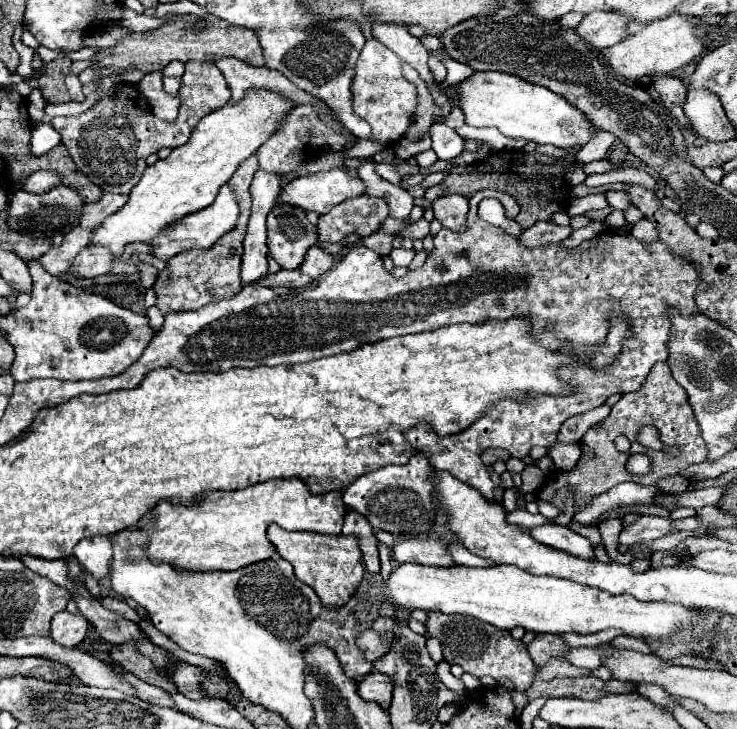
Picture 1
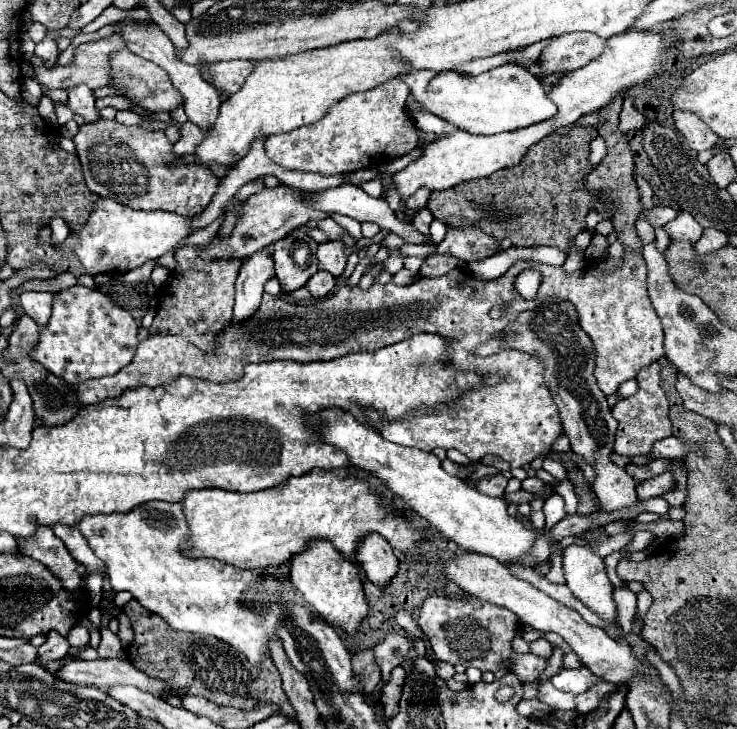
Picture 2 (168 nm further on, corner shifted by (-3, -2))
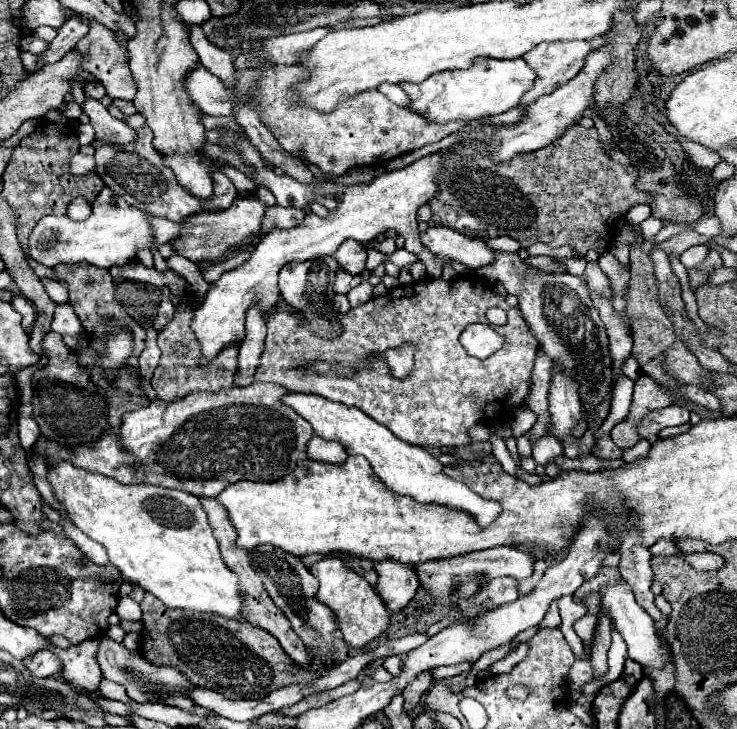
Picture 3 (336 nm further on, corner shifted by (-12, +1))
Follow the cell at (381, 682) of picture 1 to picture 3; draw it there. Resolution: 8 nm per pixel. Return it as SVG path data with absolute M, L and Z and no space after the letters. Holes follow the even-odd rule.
M428 671L416 675L416 679L402 691L402 697L404 697L404 711L412 711L420 705L420 699L422 699L422 693L430 687L430 679L432 675Z

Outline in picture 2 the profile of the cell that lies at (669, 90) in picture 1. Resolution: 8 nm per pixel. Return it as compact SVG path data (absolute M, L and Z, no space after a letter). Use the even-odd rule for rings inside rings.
M673 112L673 118L675 118L675 126L677 130L685 136L687 144L697 150L697 152L703 152L703 150L709 150L717 144L719 136L713 134L711 130L707 130L707 126L703 126L699 120L693 118L693 114L689 112Z

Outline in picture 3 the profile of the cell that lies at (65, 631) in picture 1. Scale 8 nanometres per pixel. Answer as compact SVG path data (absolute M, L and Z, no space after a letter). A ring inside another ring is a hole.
M50 649L38 651L28 663L26 667L32 671L32 675L36 677L56 677L62 671L62 663L58 659L58 655L54 655Z

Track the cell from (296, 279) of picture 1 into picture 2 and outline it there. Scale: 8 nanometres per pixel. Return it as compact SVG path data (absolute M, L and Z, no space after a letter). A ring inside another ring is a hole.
M319 270L319 272L307 282L307 290L309 290L315 298L327 296L333 288L335 288L335 278L333 278L329 272L325 272L325 270Z

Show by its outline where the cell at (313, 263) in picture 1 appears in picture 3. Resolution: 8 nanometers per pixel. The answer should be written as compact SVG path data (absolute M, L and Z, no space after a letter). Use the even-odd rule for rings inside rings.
M346 239L338 251L334 253L336 261L342 265L344 271L352 273L352 275L358 275L364 271L366 267L366 249L362 243L356 243L354 239Z

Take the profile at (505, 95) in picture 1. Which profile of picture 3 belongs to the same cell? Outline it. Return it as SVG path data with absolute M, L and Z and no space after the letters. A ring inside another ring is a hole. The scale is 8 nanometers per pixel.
M478 59L470 69L436 73L418 85L408 83L400 87L412 97L410 107L416 113L436 123L448 123L458 119L478 119L506 113L520 105L522 95L532 89L534 81L536 73L524 59Z

